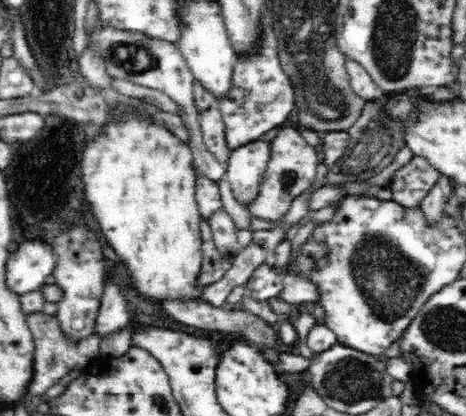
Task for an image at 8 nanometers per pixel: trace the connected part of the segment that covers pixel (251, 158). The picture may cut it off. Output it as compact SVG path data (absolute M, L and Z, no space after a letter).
M258 137L230 151L224 174L234 198L240 204L249 204L267 172L272 152L272 141Z

